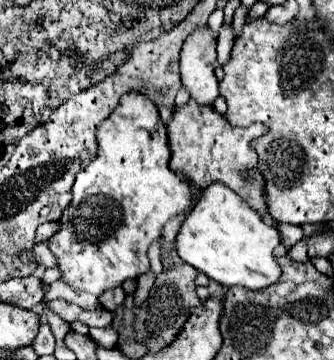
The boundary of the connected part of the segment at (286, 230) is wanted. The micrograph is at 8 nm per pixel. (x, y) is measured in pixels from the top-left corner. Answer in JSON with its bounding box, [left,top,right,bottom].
[276,223,304,251]

